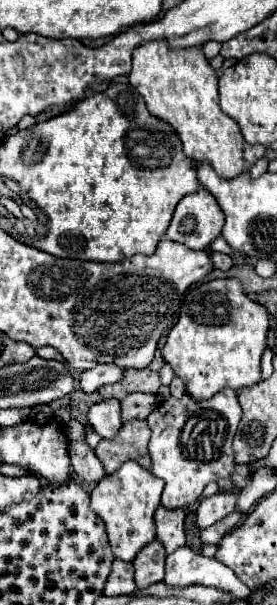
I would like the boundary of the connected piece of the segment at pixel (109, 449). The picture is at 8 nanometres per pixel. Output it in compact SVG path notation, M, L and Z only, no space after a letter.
M128 421L122 425L118 437L102 439L94 453L102 461L106 473L114 473L128 459L136 461L144 469L150 469L148 441L150 429L146 421Z

